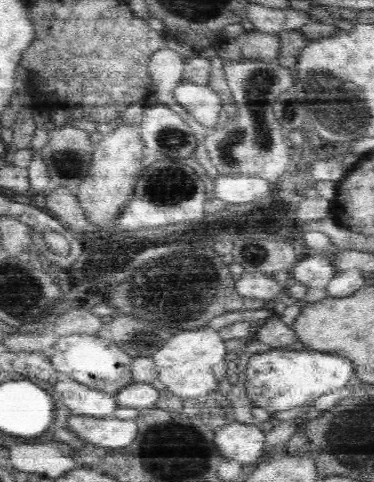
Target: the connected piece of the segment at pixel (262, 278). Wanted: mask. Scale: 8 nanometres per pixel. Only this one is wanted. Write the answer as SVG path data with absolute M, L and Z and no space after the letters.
M244 272L241 278L235 281L234 286L240 295L263 301L276 299L280 291L285 290L285 286L280 286L271 275L266 273Z

